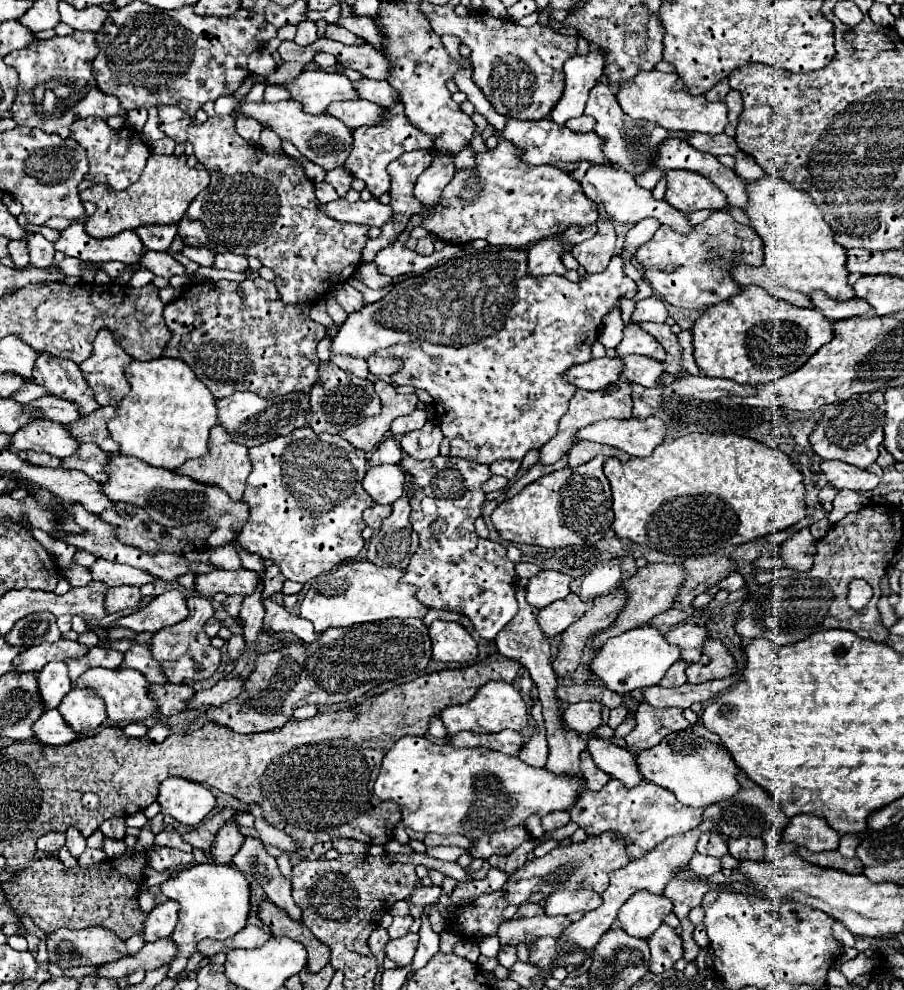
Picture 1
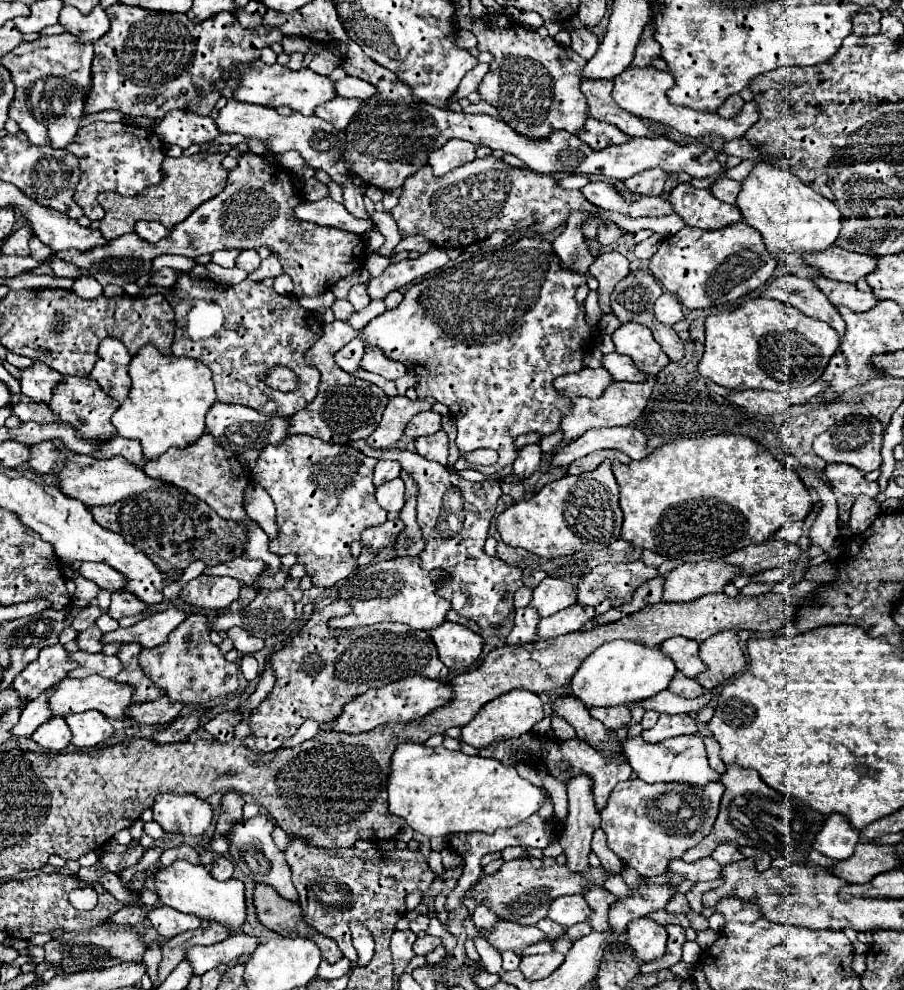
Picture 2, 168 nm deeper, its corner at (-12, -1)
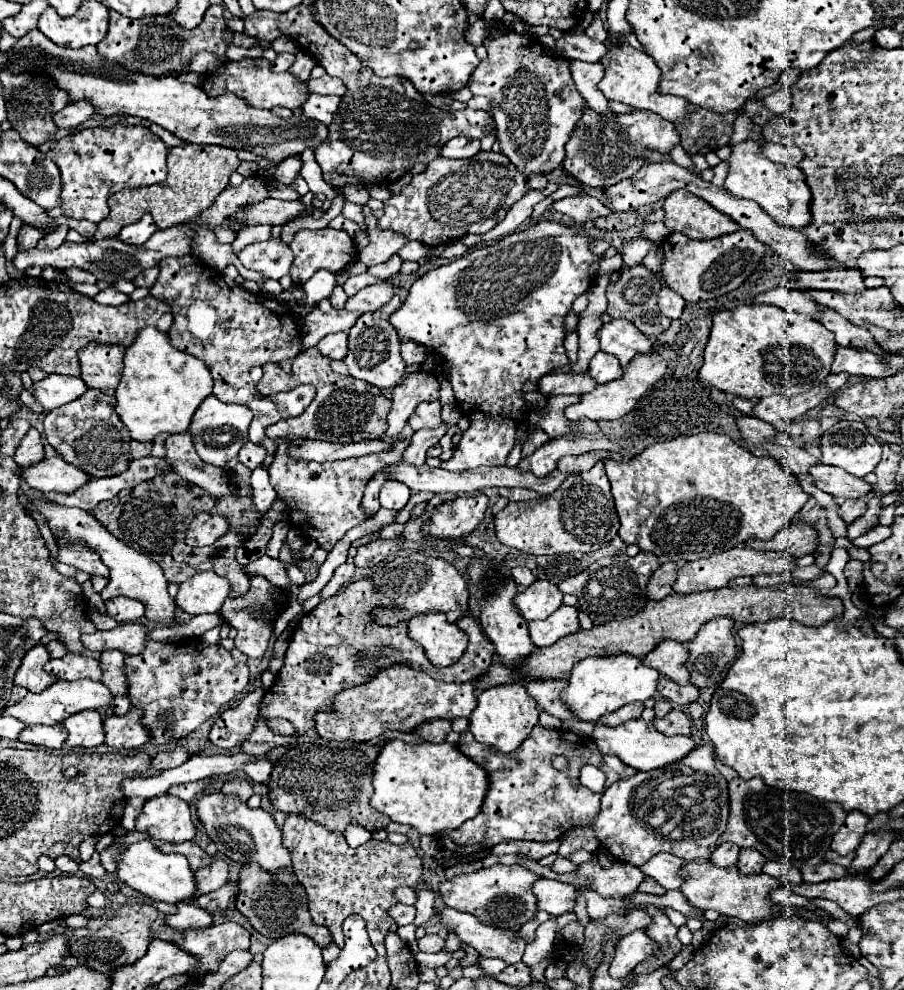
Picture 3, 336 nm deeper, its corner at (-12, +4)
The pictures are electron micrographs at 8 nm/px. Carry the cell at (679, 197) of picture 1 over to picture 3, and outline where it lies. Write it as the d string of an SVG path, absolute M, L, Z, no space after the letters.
M674 191L664 201L664 225L670 233L682 233L690 239L706 241L740 229L728 215L716 211L710 203L692 193Z

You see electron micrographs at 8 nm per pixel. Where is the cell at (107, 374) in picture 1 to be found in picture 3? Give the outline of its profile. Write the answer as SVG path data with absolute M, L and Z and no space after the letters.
M90 343L78 355L82 381L90 389L98 389L112 395L122 377L122 355L122 347Z

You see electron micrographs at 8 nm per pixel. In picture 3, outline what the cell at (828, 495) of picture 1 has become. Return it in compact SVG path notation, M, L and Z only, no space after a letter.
M868 497L848 499L848 501L844 501L844 503L838 507L838 515L840 515L846 523L852 523L852 521L860 519L860 517L866 513L866 503L868 503Z

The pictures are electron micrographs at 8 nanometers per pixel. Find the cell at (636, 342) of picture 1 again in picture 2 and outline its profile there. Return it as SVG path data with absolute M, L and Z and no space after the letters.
M622 324L612 334L612 340L618 354L630 356L636 368L640 368L642 372L650 372L652 376L656 376L670 362L668 356L664 356L660 344L656 344L654 336L642 324Z

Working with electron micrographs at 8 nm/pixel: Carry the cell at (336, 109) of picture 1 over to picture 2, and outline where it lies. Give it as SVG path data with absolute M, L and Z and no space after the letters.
M334 98L328 104L316 108L314 114L332 122L336 128L344 130L352 122L352 116L356 116L356 112L360 112L360 104L362 104L362 100L356 100L356 98Z

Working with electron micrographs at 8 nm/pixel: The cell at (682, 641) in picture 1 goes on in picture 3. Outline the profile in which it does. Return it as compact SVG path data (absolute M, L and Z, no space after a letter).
M666 641L666 643L660 643L656 649L652 649L642 659L642 663L646 667L652 667L652 669L660 671L662 675L666 675L668 679L672 679L674 683L686 685L688 679L690 679L690 673L684 667L686 657L688 657L688 651L686 651L686 647L682 643Z

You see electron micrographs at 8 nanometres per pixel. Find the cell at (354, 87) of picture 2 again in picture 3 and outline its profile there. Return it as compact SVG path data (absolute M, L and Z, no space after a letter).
M322 75L320 79L310 79L308 81L308 91L310 93L320 93L320 95L338 95L342 97L344 95L344 83L336 77L330 77L330 75Z

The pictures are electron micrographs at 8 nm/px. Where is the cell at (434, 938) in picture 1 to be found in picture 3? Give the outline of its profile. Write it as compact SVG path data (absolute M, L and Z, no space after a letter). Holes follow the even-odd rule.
M536 725L528 739L512 753L500 753L488 745L480 745L470 731L460 735L458 749L488 771L488 795L484 797L484 807L476 819L464 823L454 831L444 831L439 836L442 848L455 857L478 852L500 841L552 841L560 839L564 831L580 825L588 825L600 811L600 795L588 791L580 783L580 769L584 765L594 765L606 773L606 787L624 777L636 775L638 771L624 765L614 755L602 755L592 739L580 737L572 731L546 729ZM562 755L568 759L568 767L558 771L552 767L552 759Z

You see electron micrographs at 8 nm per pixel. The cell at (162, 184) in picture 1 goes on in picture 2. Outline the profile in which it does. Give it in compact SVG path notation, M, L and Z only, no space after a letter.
M198 154L194 156L180 156L180 158L164 158L162 170L164 170L164 180L156 186L144 188L138 196L124 198L116 192L102 192L98 196L100 206L104 208L104 218L100 220L100 232L106 240L120 238L128 232L134 230L138 220L156 220L164 224L168 230L172 230L176 224L184 222L202 202L214 198L224 190L226 184L226 170L222 168L222 158L224 154L212 154L208 158L202 158Z

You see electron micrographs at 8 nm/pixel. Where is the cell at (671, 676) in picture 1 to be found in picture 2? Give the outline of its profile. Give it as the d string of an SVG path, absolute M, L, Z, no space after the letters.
M682 672L674 674L668 690L682 696L682 698L696 698L696 696L700 696L704 692L704 688L696 682L696 678L688 678Z

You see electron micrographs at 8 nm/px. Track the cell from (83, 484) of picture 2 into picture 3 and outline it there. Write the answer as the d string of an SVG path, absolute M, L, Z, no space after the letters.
M60 455L44 459L30 467L20 467L20 477L32 489L38 489L42 493L48 493L48 491L74 493L90 479L84 471L66 463Z

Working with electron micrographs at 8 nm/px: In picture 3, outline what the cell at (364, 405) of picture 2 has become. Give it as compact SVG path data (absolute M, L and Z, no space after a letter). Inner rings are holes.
M316 347L300 353L294 359L292 373L284 373L280 367L276 367L276 363L266 363L262 369L264 369L264 377L256 383L256 389L263 396L289 391L300 384L314 385L318 389L316 399L302 415L274 423L272 427L266 429L266 435L270 439L322 439L328 443L346 445L352 441L360 443L360 441L384 437L384 431L388 429L386 417L390 411L390 401L384 397L384 393L378 387L366 385L364 381L334 373L330 369L328 357L320 355ZM279 381L294 381L294 383L278 383Z

